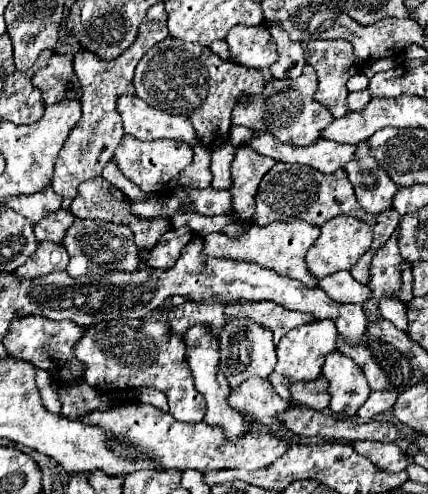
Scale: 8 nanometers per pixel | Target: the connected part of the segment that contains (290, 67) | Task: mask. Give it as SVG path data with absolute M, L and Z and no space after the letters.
M275 23L269 27L269 31L271 31L271 35L277 43L277 51L279 51L277 63L271 65L271 75L275 79L297 79L305 67L305 55L303 55L301 43L289 41L287 33Z

